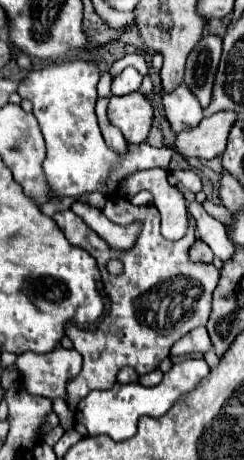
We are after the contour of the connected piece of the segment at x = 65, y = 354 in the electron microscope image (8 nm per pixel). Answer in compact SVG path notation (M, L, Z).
M56 348L50 354L24 352L18 356L16 366L30 394L54 400L66 396L66 382L79 374L82 360L76 350Z

